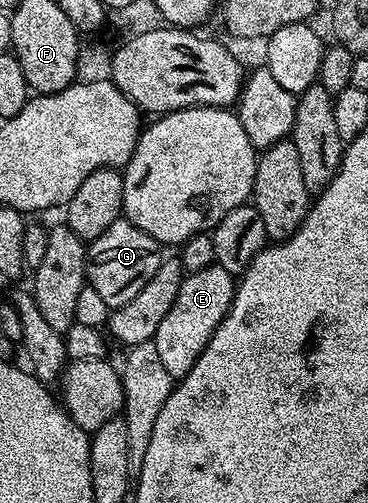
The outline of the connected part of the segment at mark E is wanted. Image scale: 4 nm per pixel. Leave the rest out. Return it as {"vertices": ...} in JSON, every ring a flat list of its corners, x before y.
{"vertices":[[216,265,188,272,182,278,175,305,171,305,167,317,163,317,152,338,164,368,174,380,184,379,185,374,195,365,199,353,203,353,203,349,211,341,215,329,225,320,225,314,233,303,234,290,235,277,227,273,227,269]]}

